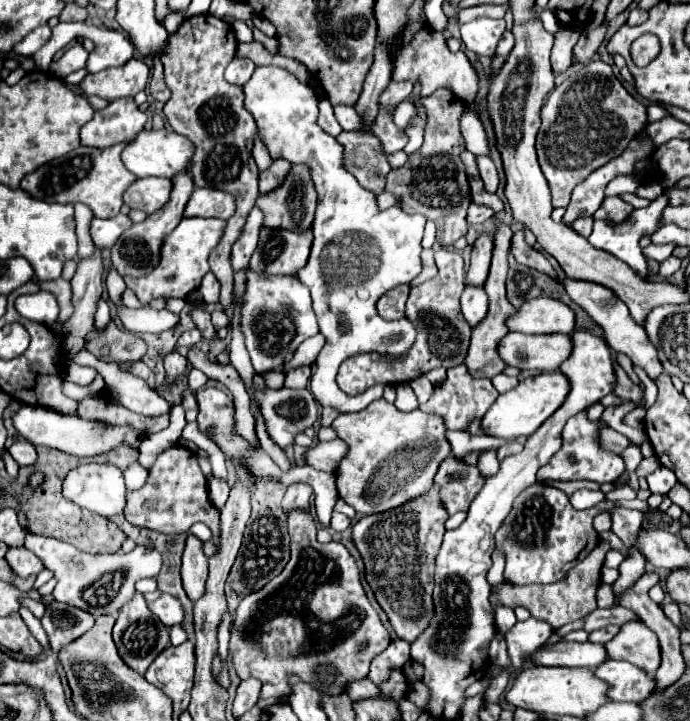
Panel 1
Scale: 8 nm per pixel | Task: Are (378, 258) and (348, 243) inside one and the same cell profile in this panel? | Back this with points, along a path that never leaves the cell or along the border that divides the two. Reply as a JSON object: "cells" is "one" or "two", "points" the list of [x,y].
{"cells":"one","points":[[364,250]]}

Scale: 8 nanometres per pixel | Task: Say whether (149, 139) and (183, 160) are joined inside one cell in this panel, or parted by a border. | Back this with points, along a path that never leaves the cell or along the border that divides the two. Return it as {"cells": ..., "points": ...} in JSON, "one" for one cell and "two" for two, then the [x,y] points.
{"cells":"one","points":[[166,145]]}

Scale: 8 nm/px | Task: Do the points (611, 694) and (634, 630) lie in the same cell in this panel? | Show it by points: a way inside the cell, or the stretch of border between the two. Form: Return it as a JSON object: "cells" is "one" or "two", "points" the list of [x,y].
{"cells":"two","points":[[607,659],[626,661],[632,663],[634,664],[634,666],[637,666],[638,668],[641,668],[644,672],[646,672],[648,676],[654,677]]}

